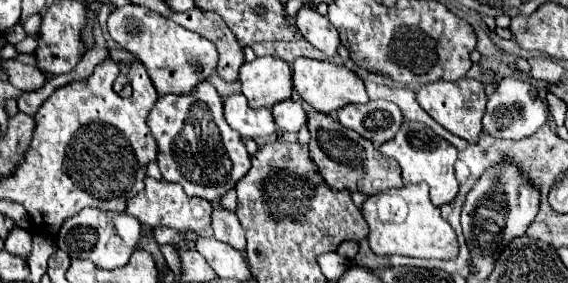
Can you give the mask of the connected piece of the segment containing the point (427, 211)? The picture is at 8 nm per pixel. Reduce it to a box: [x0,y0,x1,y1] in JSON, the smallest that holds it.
[362,183,458,259]

